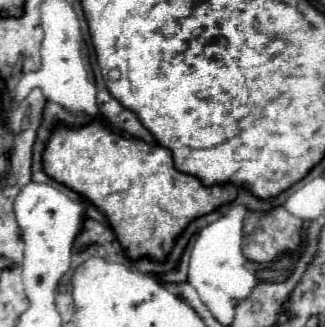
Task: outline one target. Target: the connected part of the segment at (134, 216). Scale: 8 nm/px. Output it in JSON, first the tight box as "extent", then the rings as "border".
{"extent":[43,122,237,262],"border":[[[91,122],[83,128],[57,128],[49,138],[47,148],[43,152],[43,170],[53,180],[69,186],[79,192],[85,200],[89,200],[101,214],[107,216],[119,244],[125,250],[129,260],[149,258],[155,262],[165,262],[171,254],[177,236],[191,224],[191,220],[205,216],[225,204],[231,204],[237,198],[237,188],[233,184],[225,186],[209,186],[205,188],[195,176],[183,174],[173,166],[171,152],[159,144],[139,142],[131,136],[113,134],[101,122]]]}

